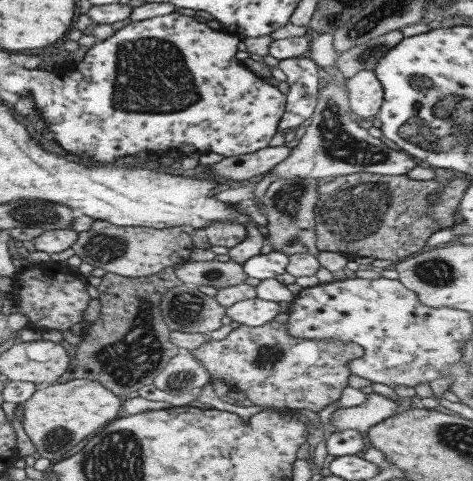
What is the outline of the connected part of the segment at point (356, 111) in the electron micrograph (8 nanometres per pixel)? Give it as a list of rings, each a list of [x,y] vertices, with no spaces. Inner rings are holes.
[[[361,70],[346,83],[349,108],[357,119],[374,118],[383,104],[384,92],[374,70]]]

